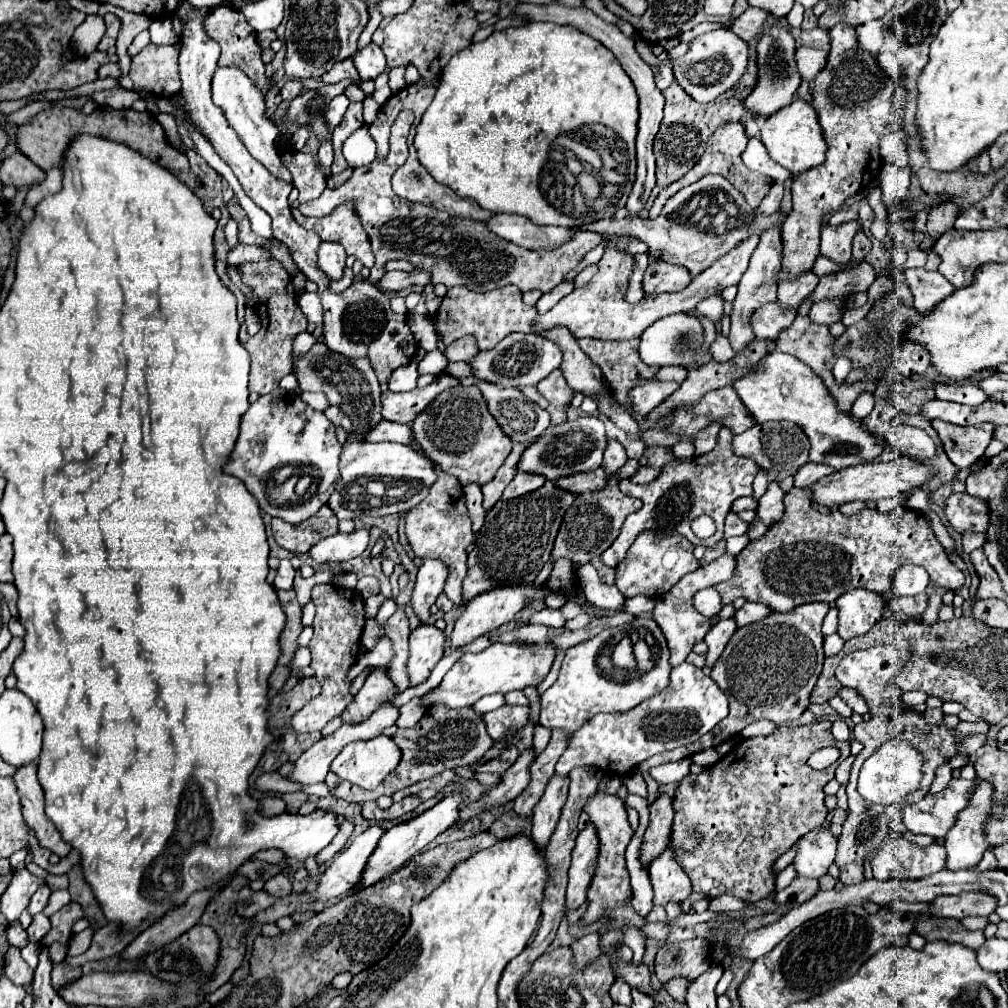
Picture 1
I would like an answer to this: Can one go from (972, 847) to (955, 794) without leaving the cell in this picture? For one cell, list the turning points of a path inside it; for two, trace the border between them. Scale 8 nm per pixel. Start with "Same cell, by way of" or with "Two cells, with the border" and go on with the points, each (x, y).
Two cells, with the border (945, 839), (947, 833), (953, 828), (957, 815), (968, 805), (968, 798), (969, 795), (972, 793), (973, 787), (975, 787), (975, 780)

